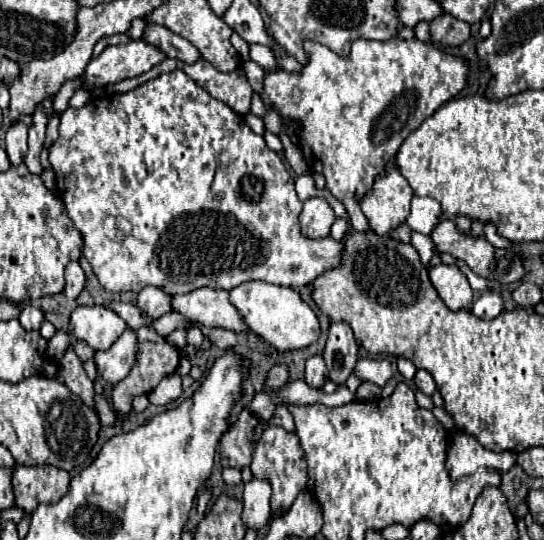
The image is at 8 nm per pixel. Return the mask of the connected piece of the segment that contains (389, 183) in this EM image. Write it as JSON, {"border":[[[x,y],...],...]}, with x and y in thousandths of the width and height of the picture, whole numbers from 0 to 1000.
{"border":[[[719,291],[686,350],[664,372],[664,387],[682,413],[682,424],[693,435],[708,435],[730,424],[748,406],[756,365],[759,350],[730,317],[726,294]]]}

